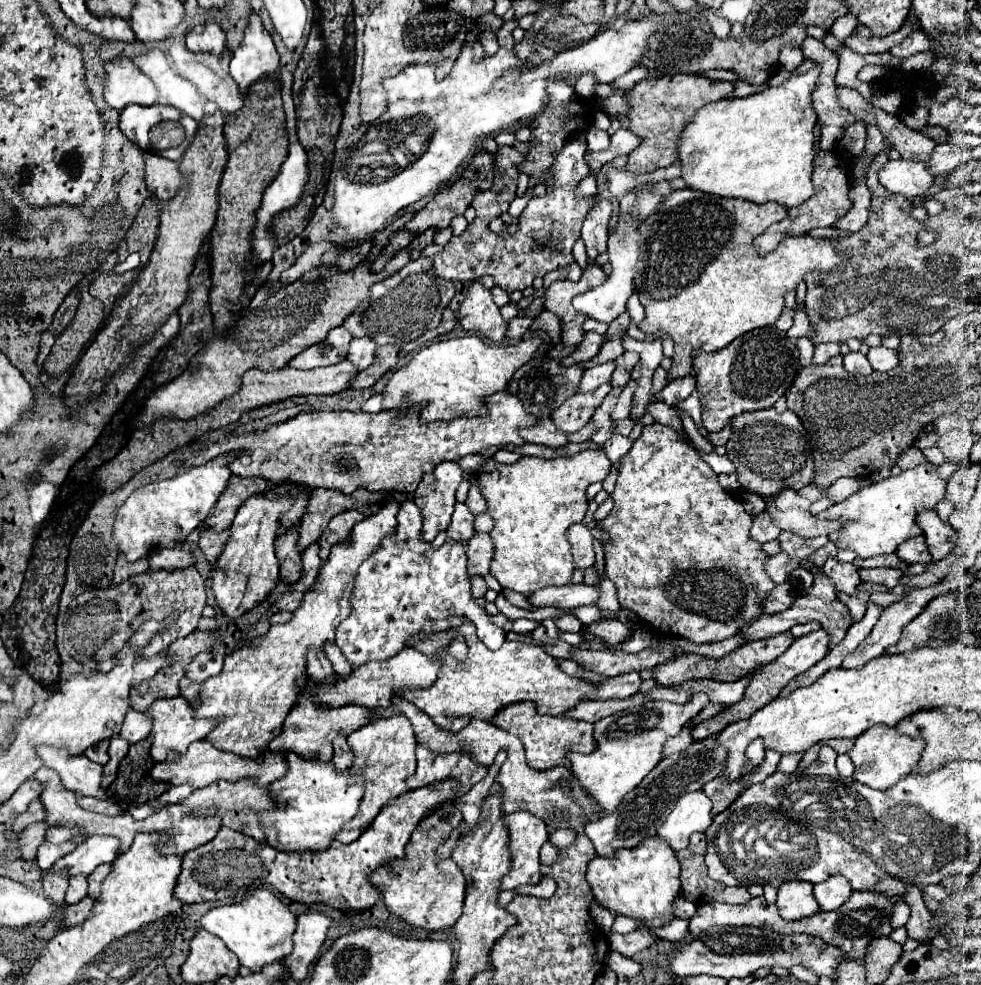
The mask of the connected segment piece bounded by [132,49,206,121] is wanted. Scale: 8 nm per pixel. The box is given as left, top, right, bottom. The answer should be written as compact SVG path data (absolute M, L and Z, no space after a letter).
M150 49L138 57L132 59L158 87L162 105L174 107L186 115L190 115L196 121L202 121L206 117L204 111L204 97L198 95L196 87L180 77L168 63L164 51Z

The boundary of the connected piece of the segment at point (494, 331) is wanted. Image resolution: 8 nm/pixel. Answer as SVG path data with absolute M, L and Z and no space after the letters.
M474 281L458 311L458 321L466 331L480 331L492 341L502 341L508 331L508 321L500 315L500 307L492 301L490 289Z

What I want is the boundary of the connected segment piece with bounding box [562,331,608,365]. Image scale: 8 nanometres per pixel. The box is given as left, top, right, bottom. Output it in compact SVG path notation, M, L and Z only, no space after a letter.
M594 331L584 333L584 339L582 339L582 343L578 345L578 349L576 349L568 359L564 359L562 363L564 363L564 365L574 365L574 363L586 363L586 361L594 359L606 339L608 339L606 335L598 335L598 333L594 333Z

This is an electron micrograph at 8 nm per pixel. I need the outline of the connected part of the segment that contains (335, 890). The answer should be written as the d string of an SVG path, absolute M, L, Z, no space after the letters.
M418 743L416 759L416 773L408 777L408 787L412 791L392 799L354 843L340 843L332 849L326 849L324 853L280 853L264 841L256 841L232 829L220 829L210 843L184 853L176 897L180 897L182 903L224 901L244 897L246 893L250 893L250 889L272 887L290 901L306 905L326 903L342 911L364 911L372 907L380 899L380 889L370 883L370 875L396 859L404 859L404 849L416 825L434 807L456 799L458 793L468 793L470 787L488 773L488 767L476 763L472 759L472 753L464 749L454 753L436 753Z

